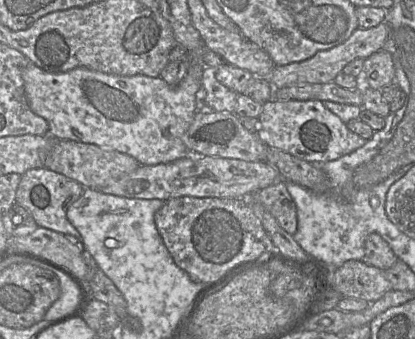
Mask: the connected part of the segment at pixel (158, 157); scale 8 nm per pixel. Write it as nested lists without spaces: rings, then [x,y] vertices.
[[[202,57],[199,62],[191,58],[186,76],[177,85],[169,85],[161,77],[149,77],[146,75],[119,76],[83,67],[75,68],[64,73],[51,73],[44,71],[33,63],[30,63],[26,68],[24,68],[22,71],[22,77],[24,80],[25,94],[28,104],[35,114],[44,118],[48,122],[49,135],[60,140],[73,140],[82,143],[94,144],[103,149],[115,150],[133,157],[142,166],[150,166],[170,163],[191,155],[184,144],[184,135],[193,122],[196,112],[200,109],[202,76],[205,67],[206,66],[204,65]]]

